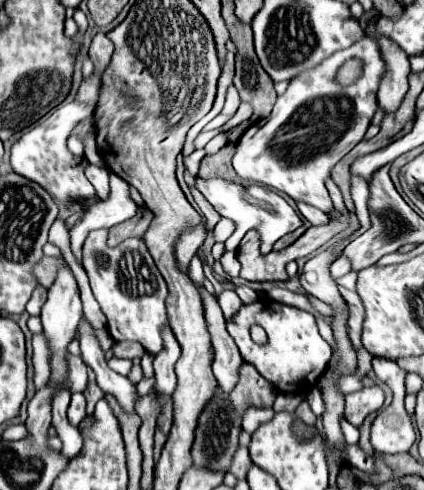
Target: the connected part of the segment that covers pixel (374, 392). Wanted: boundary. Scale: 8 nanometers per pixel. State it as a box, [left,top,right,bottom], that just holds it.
[345,386,385,426]

